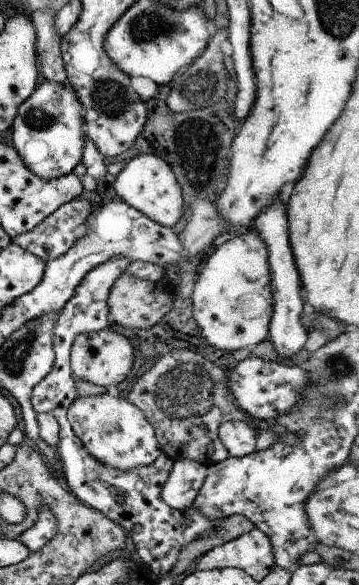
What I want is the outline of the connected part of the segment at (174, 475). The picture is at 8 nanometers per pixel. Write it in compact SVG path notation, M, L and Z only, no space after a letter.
M184 458L174 462L174 468L162 490L162 499L173 510L191 508L206 476L207 468L198 462Z

